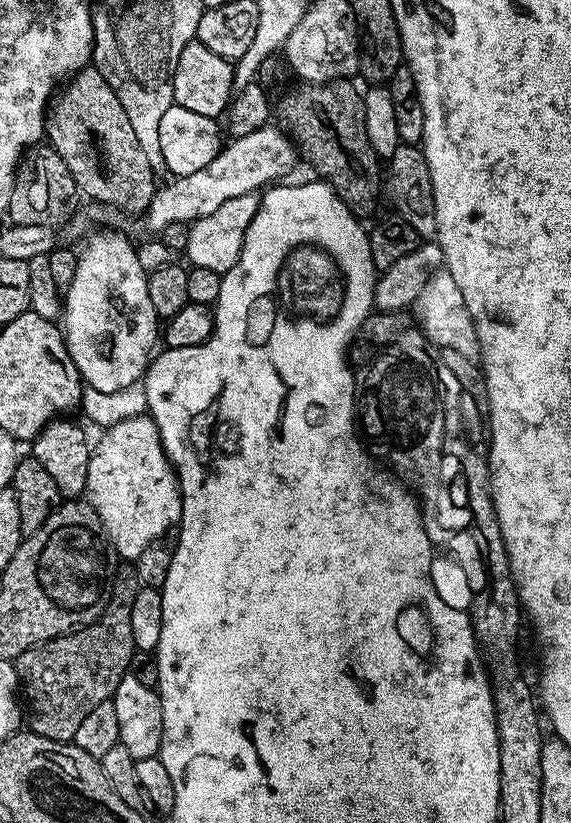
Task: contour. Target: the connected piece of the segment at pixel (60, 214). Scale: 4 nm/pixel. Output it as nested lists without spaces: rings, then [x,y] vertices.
[[[41,142],[28,149],[20,161],[6,216],[12,224],[59,228],[77,215],[76,196],[78,197],[78,189],[66,162],[62,162],[60,155],[51,146]]]

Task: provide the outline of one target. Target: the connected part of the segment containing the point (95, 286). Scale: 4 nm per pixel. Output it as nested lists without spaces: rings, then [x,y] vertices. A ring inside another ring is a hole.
[[[100,232],[89,235],[86,243],[83,245],[84,249],[79,249],[76,258],[76,269],[74,270],[74,280],[70,282],[70,286],[63,293],[62,296],[62,331],[68,341],[68,352],[72,356],[72,360],[78,366],[80,371],[80,379],[85,385],[94,390],[102,390],[102,394],[114,394],[114,390],[122,390],[131,384],[141,383],[142,377],[148,371],[150,361],[153,359],[154,351],[152,347],[155,346],[156,340],[158,344],[158,317],[154,306],[150,303],[150,290],[148,289],[148,273],[139,265],[137,245],[128,241],[126,237],[120,232]]]

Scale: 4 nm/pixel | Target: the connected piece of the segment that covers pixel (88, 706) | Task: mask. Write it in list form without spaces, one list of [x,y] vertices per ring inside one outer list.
[[[121,567],[112,585],[108,604],[93,624],[78,628],[75,632],[67,632],[64,636],[55,636],[54,639],[38,644],[16,657],[14,663],[20,679],[18,688],[26,705],[26,724],[31,731],[42,738],[72,742],[79,723],[99,703],[112,699],[118,682],[123,676],[129,675],[132,657],[138,651],[134,642],[134,629],[130,626],[130,606],[134,606],[137,587],[135,571],[131,567]]]

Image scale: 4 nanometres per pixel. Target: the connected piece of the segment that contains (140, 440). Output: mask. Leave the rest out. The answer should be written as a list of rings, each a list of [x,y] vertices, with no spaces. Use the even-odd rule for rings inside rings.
[[[149,415],[123,419],[102,435],[87,467],[86,496],[95,506],[115,555],[134,562],[152,540],[179,525],[183,508],[180,482],[165,454],[160,430]]]

